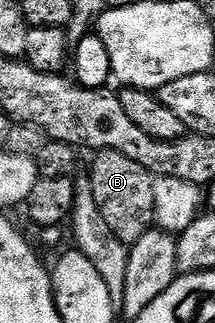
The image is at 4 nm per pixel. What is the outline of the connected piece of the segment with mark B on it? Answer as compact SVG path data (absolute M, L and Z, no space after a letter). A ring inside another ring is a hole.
M118 151L96 152L93 171L88 172L91 193L95 197L95 205L107 221L107 229L115 233L121 243L131 245L143 237L155 223L153 210L155 210L154 176L150 175L143 165L135 165L131 157L123 157Z

